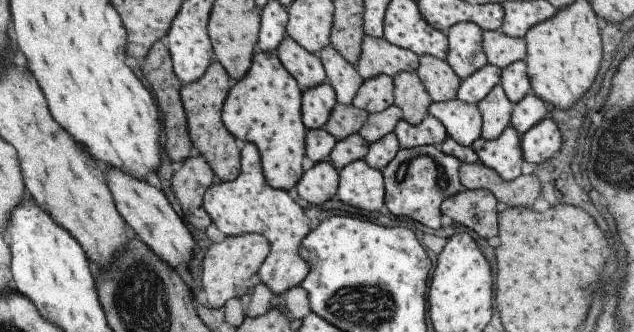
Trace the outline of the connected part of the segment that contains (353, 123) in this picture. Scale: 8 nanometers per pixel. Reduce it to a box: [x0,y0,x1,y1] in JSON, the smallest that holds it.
[324,103,369,140]

